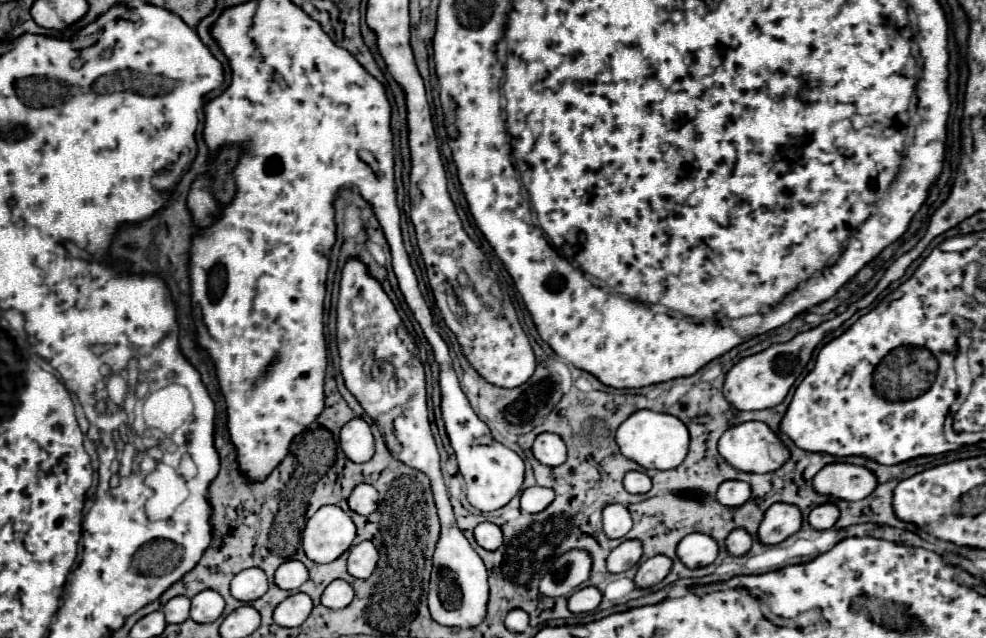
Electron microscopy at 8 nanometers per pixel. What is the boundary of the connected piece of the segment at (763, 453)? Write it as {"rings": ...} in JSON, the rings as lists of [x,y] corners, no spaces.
{"rings":[[[748,421],[730,427],[724,431],[724,435],[718,441],[718,453],[736,469],[748,471],[748,473],[770,473],[774,469],[780,469],[788,459],[790,451],[780,441],[780,437],[762,421]]]}

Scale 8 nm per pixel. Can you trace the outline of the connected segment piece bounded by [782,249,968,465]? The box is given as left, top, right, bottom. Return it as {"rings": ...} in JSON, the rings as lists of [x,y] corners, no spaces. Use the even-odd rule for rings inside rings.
{"rings":[[[934,249],[920,263],[916,273],[898,287],[902,289],[900,299],[892,301],[882,313],[872,309],[870,313],[862,315],[846,333],[826,343],[816,357],[814,369],[798,385],[792,397],[792,403],[786,411],[786,417],[782,419],[782,431],[804,451],[830,453],[836,457],[862,455],[882,465],[896,465],[896,463],[904,463],[920,455],[944,453],[944,431],[942,431],[944,417],[950,405],[958,397],[956,373],[954,373],[952,363],[958,355],[956,339],[960,335],[960,329],[956,327],[954,317],[956,317],[956,305],[960,301],[960,293],[964,293],[962,279],[964,279],[966,265],[968,265],[968,259],[964,259],[962,253],[944,253],[940,249]],[[902,345],[918,345],[918,347],[930,349],[936,355],[940,369],[938,369],[938,377],[934,385],[924,395],[908,403],[890,403],[882,399],[878,393],[874,393],[874,389],[870,387],[870,377],[876,365],[886,357],[886,353]]]}

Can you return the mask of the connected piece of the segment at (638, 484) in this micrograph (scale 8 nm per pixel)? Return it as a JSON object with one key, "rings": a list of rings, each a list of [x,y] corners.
{"rings":[[[628,471],[624,477],[624,487],[628,493],[646,493],[652,487],[652,481],[646,473]]]}

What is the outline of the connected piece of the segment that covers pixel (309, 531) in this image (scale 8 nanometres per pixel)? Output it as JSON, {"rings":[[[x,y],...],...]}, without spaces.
{"rings":[[[336,505],[318,509],[302,531],[302,547],[310,561],[332,563],[338,559],[354,541],[354,521]]]}

